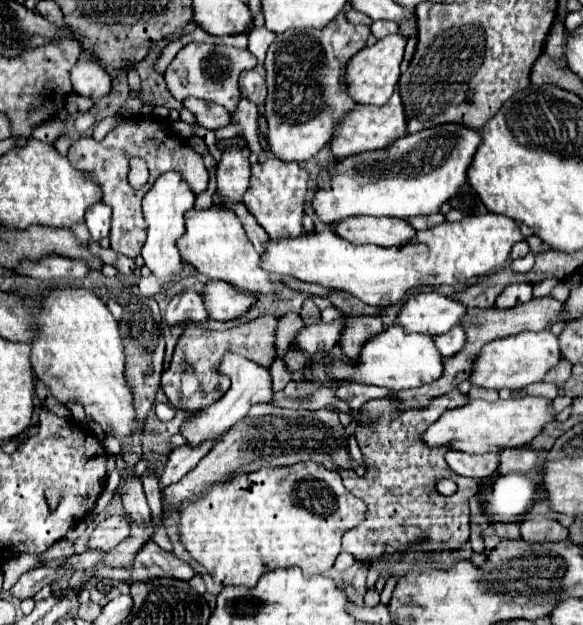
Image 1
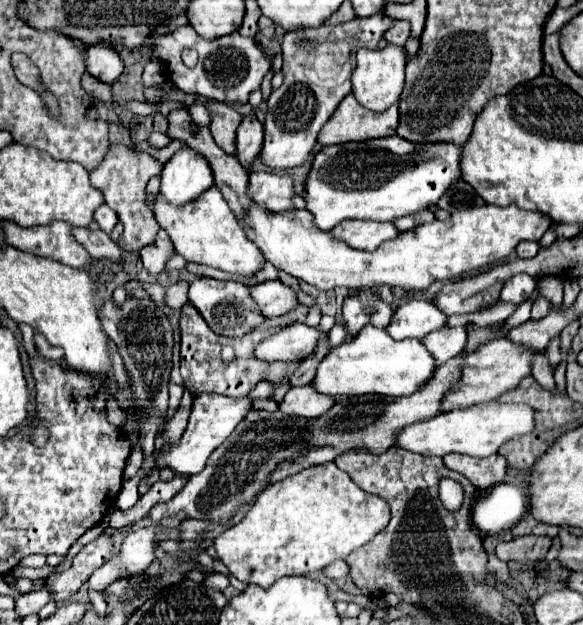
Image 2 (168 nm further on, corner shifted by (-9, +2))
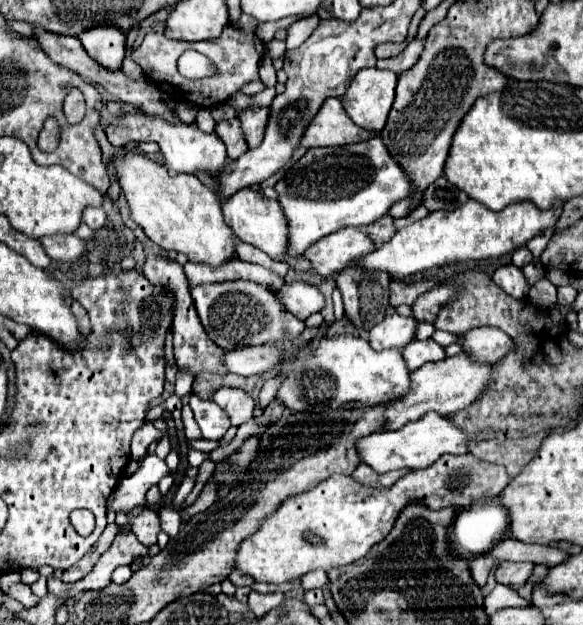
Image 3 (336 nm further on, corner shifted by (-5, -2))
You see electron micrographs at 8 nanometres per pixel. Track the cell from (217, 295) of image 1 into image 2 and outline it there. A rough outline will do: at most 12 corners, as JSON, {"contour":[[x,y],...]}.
{"contour":[[280,280],[250,288],[264,318],[286,314],[296,294]]}

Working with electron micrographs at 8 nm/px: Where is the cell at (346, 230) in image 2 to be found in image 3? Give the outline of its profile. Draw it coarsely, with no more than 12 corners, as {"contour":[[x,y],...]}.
{"contour":[[360,228],[324,236],[302,256],[316,274],[332,276],[370,254]]}

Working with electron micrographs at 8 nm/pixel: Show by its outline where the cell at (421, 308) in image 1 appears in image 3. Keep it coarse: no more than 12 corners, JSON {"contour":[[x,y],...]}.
{"contour":[[396,312],[368,332],[374,350],[404,348],[414,340],[416,320]]}

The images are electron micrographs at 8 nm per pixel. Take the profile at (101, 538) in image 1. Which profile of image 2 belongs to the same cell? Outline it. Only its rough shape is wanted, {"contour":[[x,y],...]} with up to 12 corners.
{"contour":[[100,534],[86,544],[64,572],[46,580],[56,604],[72,594],[114,554]]}

